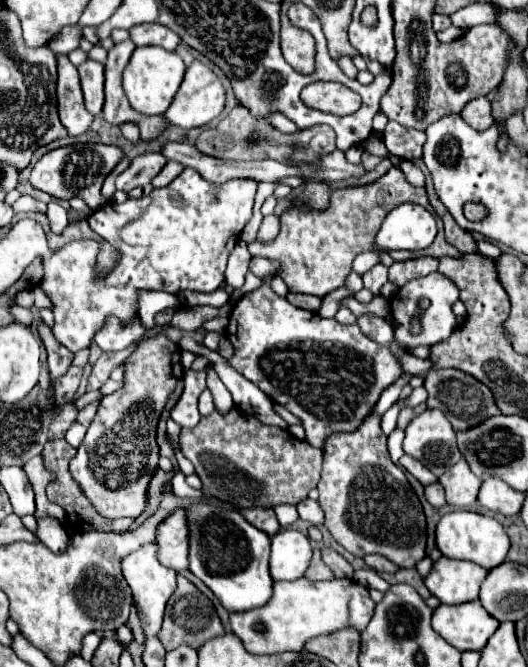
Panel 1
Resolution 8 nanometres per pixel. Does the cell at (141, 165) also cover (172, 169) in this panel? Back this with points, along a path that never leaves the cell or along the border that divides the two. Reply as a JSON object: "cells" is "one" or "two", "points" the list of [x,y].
{"cells":"two","points":[[151,184],[152,180],[163,170],[163,167],[167,164],[167,161]]}

